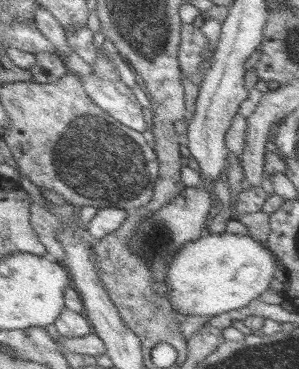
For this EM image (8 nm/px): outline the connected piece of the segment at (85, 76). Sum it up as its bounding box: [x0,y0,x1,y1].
[61,31,146,133]

